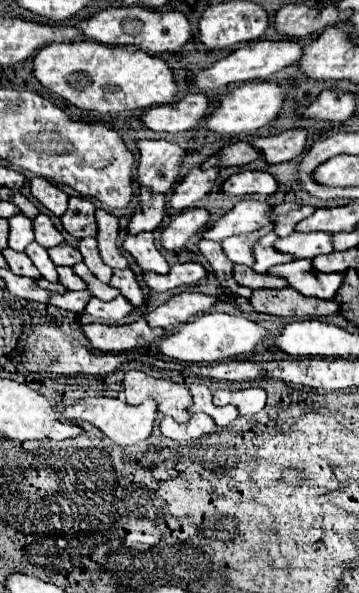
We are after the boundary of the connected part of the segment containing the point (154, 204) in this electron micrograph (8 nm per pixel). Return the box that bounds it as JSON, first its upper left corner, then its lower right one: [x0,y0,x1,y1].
[128,186,166,234]

